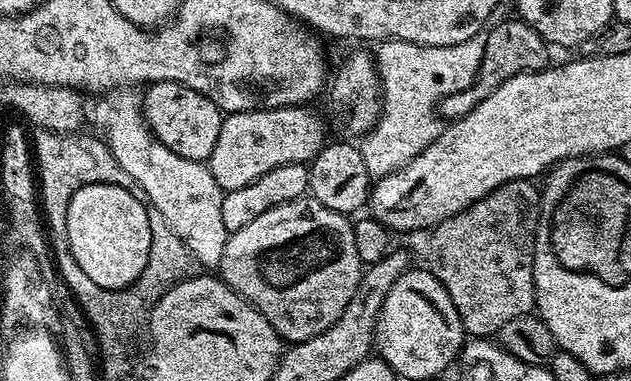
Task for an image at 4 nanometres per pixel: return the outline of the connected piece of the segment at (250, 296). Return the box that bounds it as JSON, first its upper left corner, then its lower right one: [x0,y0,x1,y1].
[219,194,363,342]

